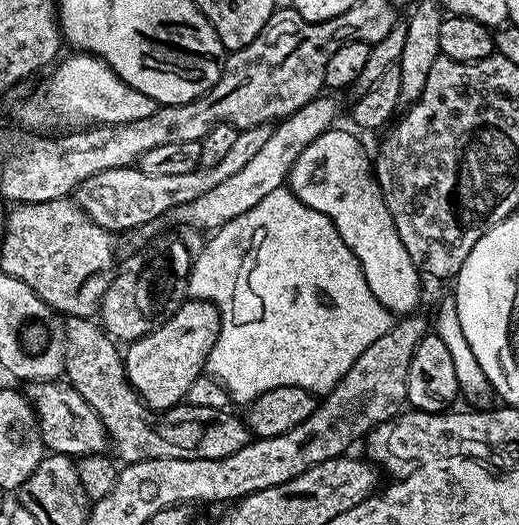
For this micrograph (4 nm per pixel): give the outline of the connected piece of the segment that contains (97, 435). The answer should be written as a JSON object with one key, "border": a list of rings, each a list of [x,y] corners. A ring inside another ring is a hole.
{"border":[[[36,380],[26,390],[26,397],[36,410],[40,435],[45,447],[54,454],[67,454],[79,460],[85,454],[102,454],[109,449],[108,430],[98,412],[82,400],[82,396],[64,380]]]}

